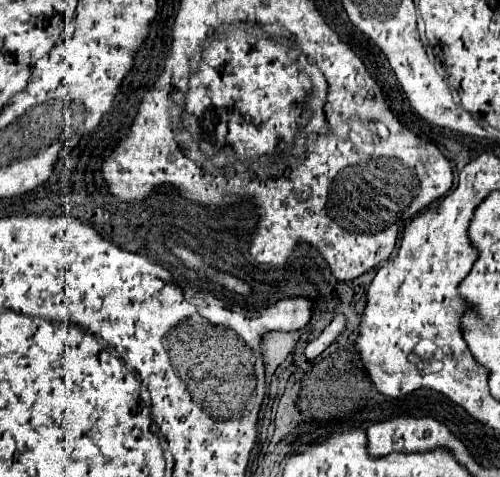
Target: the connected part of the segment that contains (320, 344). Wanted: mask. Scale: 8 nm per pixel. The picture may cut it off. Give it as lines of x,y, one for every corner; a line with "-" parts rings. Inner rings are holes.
336,315
332,321
330,321
330,325
314,339
314,341
310,341
308,345
306,345
306,351
304,351
304,355
308,357
308,359
314,359
314,357
318,357
340,333
342,333
342,329
344,329
344,323
346,323
346,319
344,319
344,315

